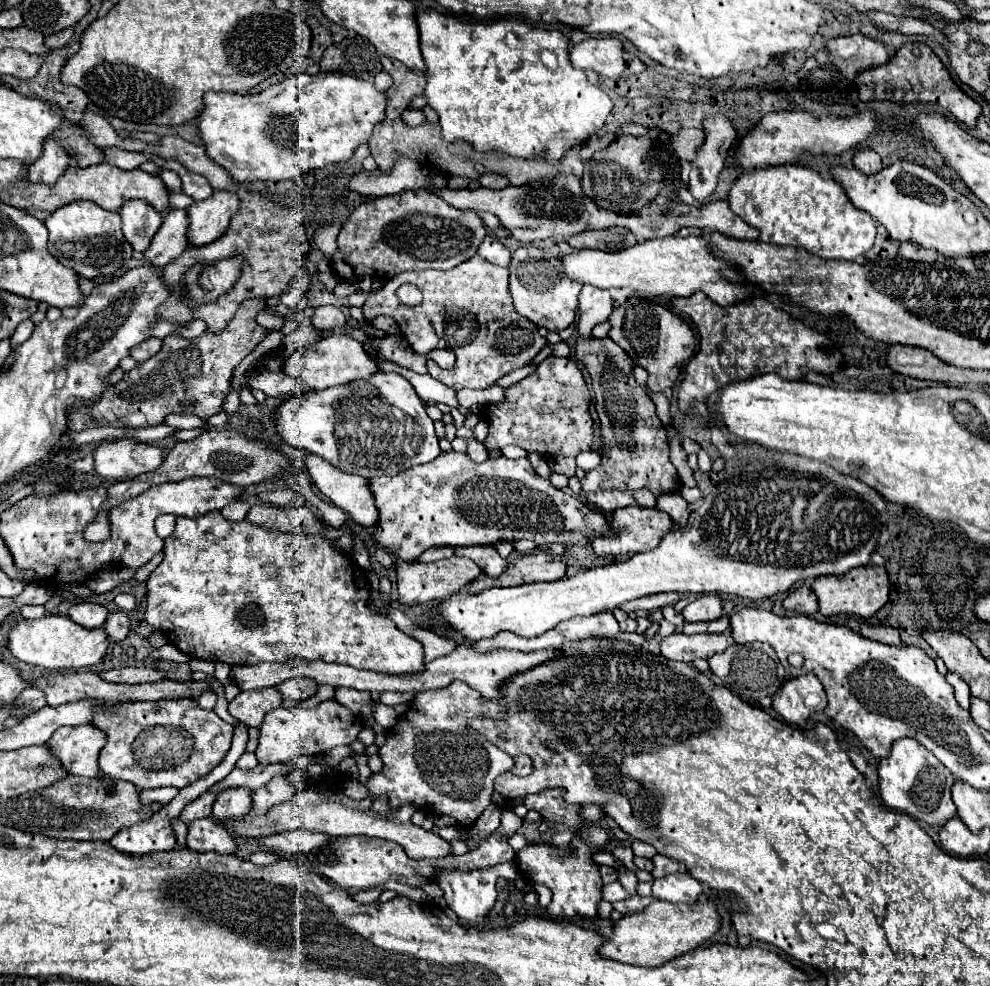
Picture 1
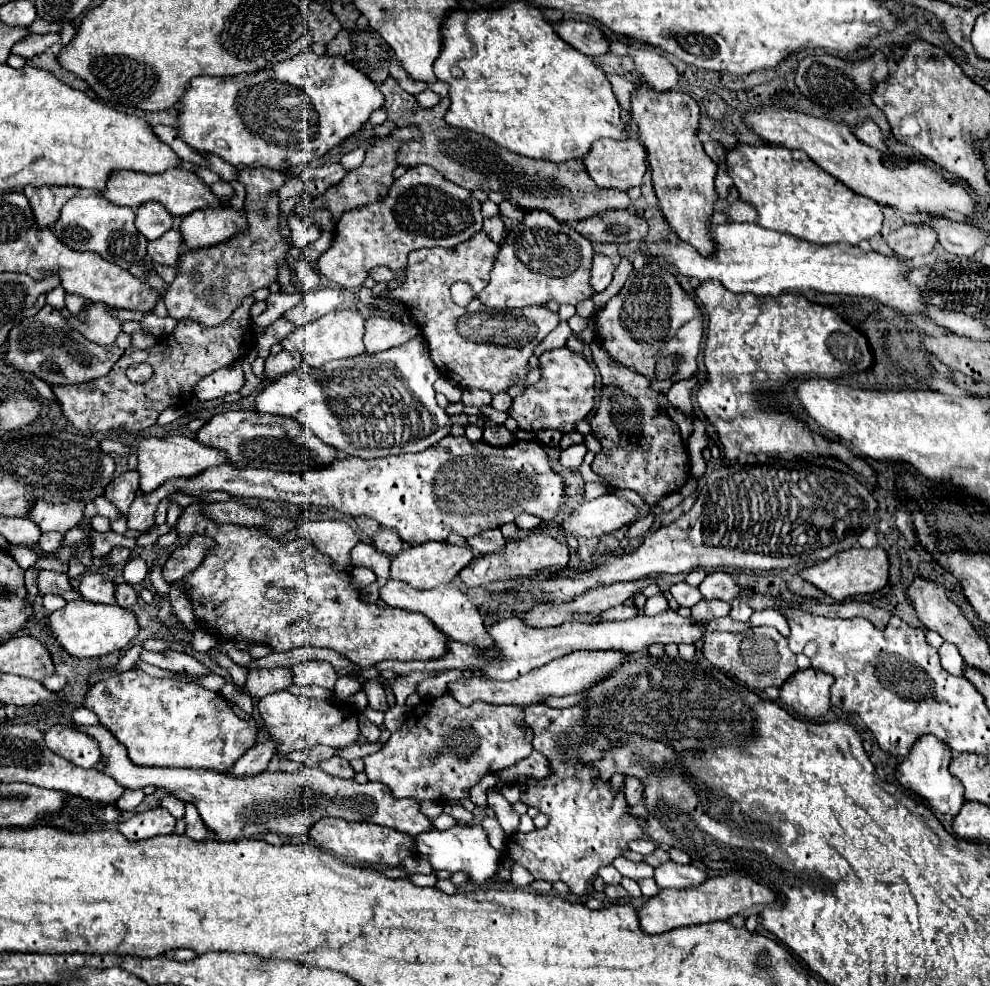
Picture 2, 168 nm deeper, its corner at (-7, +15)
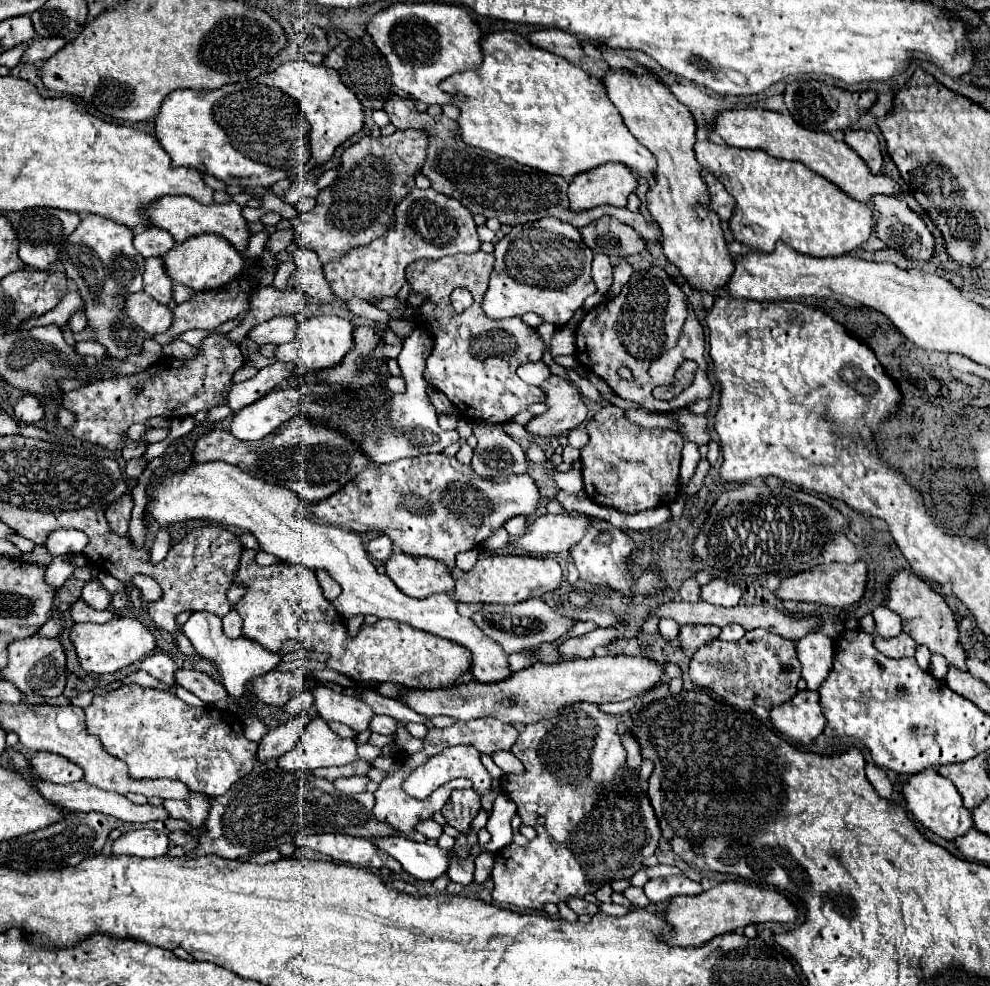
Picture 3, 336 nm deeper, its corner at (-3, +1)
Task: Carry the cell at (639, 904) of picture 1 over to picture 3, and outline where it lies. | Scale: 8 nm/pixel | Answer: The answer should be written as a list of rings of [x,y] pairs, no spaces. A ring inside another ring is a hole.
[[[629,887],[623,891],[623,895],[633,903],[633,907],[647,907],[651,903],[641,887]]]

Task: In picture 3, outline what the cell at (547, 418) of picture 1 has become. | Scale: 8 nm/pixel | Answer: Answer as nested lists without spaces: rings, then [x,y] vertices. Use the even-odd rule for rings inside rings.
[[[549,375],[541,389],[545,391],[547,411],[535,415],[525,429],[531,435],[567,435],[571,429],[581,427],[587,419],[587,405],[583,403],[581,391],[559,375]]]

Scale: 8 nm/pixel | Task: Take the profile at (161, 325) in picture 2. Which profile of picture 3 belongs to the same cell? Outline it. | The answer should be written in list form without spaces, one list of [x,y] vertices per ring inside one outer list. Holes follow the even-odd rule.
[[[81,215],[81,223],[73,235],[69,235],[67,247],[59,251],[59,261],[65,267],[67,277],[77,285],[85,301],[87,323],[95,329],[97,341],[107,347],[107,355],[123,359],[139,353],[147,335],[145,331],[135,329],[135,323],[121,313],[121,301],[127,295],[141,291],[145,267],[145,259],[133,247],[133,231],[101,215]]]

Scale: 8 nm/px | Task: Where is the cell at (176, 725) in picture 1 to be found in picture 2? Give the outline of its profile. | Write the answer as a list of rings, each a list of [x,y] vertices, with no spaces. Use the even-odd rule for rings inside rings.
[[[129,669],[89,687],[83,707],[91,709],[99,717],[99,723],[127,747],[129,759],[141,767],[203,767],[225,773],[247,749],[255,745],[257,739],[257,721],[237,717],[223,695],[193,683],[155,679],[139,669]]]

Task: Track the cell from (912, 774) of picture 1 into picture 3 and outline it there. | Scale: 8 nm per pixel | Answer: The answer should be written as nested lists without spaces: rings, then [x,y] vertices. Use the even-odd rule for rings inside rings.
[[[927,767],[921,773],[915,773],[907,779],[903,785],[903,797],[907,801],[907,809],[913,813],[913,817],[939,837],[953,841],[957,835],[965,835],[973,827],[973,817],[971,811],[963,807],[963,799],[953,783],[949,779],[941,777],[937,767]]]

